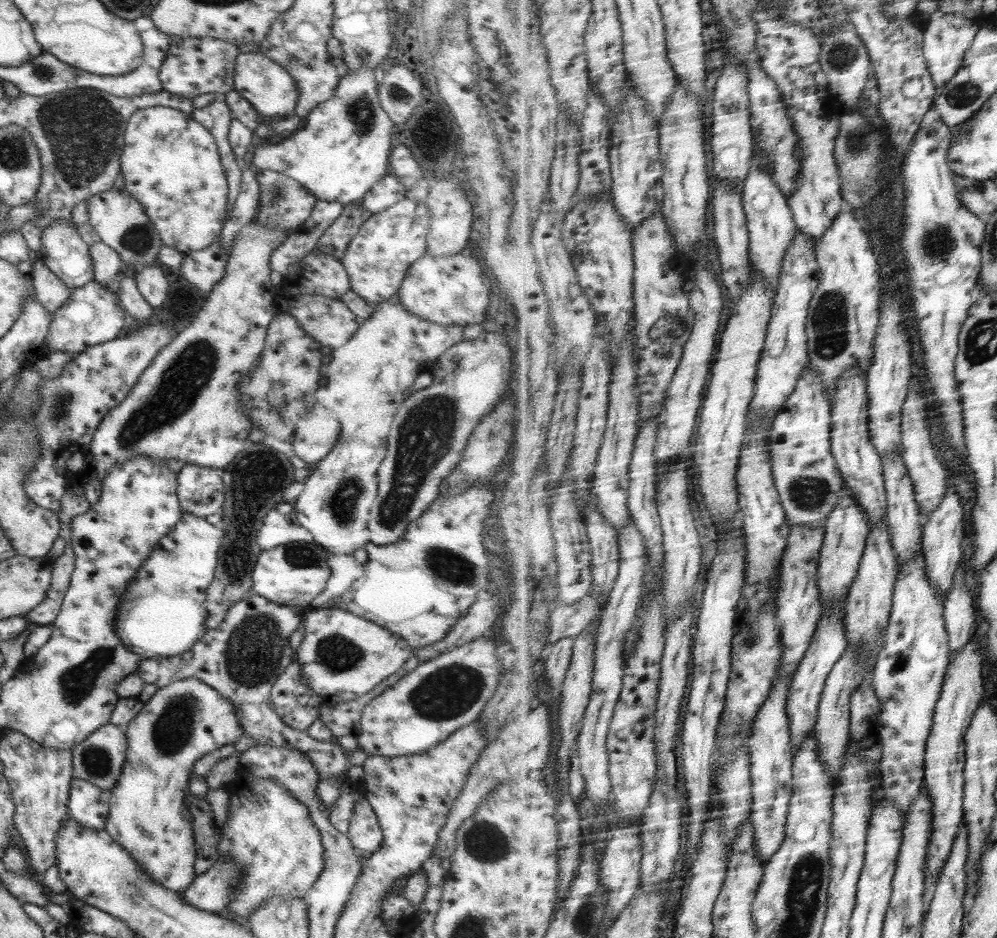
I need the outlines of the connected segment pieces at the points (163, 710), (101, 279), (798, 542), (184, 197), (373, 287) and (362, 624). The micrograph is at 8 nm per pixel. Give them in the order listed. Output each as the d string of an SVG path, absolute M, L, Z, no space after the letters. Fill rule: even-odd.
M189 676L188 678L177 680L164 688L159 688L158 692L147 700L145 705L140 709L140 712L137 712L136 716L123 727L127 739L127 767L122 769L114 788L110 790L109 815L104 829L112 837L114 842L117 842L134 860L142 863L146 870L148 870L148 873L156 880L159 880L161 884L164 884L166 888L182 892L185 888L188 888L188 885L196 876L193 871L195 867L194 861L197 857L197 847L195 846L195 836L193 833L193 818L190 809L185 803L185 796L190 795L189 778L190 773L193 771L193 764L205 754L219 749L221 746L224 746L224 744L235 744L242 738L242 736L244 736L244 730L241 729L239 720L240 711L233 706L233 702L231 702L229 698L225 698L225 696L222 696L217 690L204 684L201 680Z
M102 241L89 245L89 252L93 263L94 281L105 286L110 292L118 293L123 268L118 254Z
M792 525L791 540L787 548L787 554L783 558L783 575L781 576L782 590L778 598L776 622L782 630L782 642L784 654L782 664L778 671L778 678L791 676L800 668L810 650L816 631L824 617L822 589L819 583L819 570L821 552L827 539L827 527L802 527Z
M156 106L132 114L125 128L124 140L120 159L124 189L145 208L163 246L188 253L189 250L204 250L214 244L221 236L222 225L230 210L227 208L227 176L211 132L184 112Z
M403 198L394 206L371 215L350 241L341 262L350 279L351 290L370 305L391 300L398 292L407 270L427 251L427 234L431 214L425 202Z
M337 607L320 608L320 610L305 610L302 620L304 639L297 648L295 660L300 663L310 688L321 696L324 704L334 706L340 702L348 702L360 698L370 692L377 684L398 672L403 664L412 656L414 650L405 638L382 628L362 616Z

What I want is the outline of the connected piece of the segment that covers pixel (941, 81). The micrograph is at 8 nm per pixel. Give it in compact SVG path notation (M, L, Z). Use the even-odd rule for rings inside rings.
M939 11L931 18L931 24L926 32L925 52L928 59L929 68L938 87L947 84L961 71L968 50L976 41L980 33L981 26L976 20L964 18L959 15L945 14Z

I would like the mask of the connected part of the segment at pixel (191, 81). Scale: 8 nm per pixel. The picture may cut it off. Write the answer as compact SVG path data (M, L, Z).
M190 36L186 39L172 39L168 54L158 73L163 89L189 99L208 92L218 92L223 97L226 92L234 90L235 58L240 52L238 48L228 41L210 37Z

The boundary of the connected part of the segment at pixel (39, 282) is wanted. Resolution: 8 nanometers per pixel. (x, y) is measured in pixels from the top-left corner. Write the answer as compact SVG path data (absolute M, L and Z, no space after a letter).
M33 258L33 270L29 282L33 286L35 297L51 315L71 298L72 289L64 284L41 260Z

